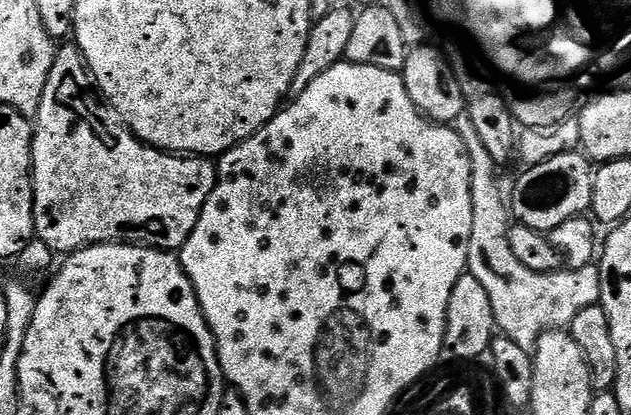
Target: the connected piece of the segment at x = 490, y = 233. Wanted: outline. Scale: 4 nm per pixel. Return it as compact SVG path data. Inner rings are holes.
M467 112L459 115L455 121L454 129L463 141L472 165L471 205L473 208L473 228L470 233L467 274L472 275L474 281L478 281L478 285L482 285L482 289L486 289L486 297L490 297L490 309L494 309L494 321L499 334L505 339L514 341L514 345L518 345L522 350L531 352L538 340L547 331L567 328L570 323L570 316L577 315L582 309L595 307L599 304L600 268L593 265L583 267L577 271L568 271L566 275L568 277L568 291L560 283L548 283L552 282L549 276L539 275L530 269L526 269L526 265L522 265L522 261L518 261L518 257L514 257L514 253L510 250L508 241L510 213L505 196L503 199L501 191L498 190L498 181L495 175L497 168L491 157L482 149L478 133L474 133L474 127L470 123Z

